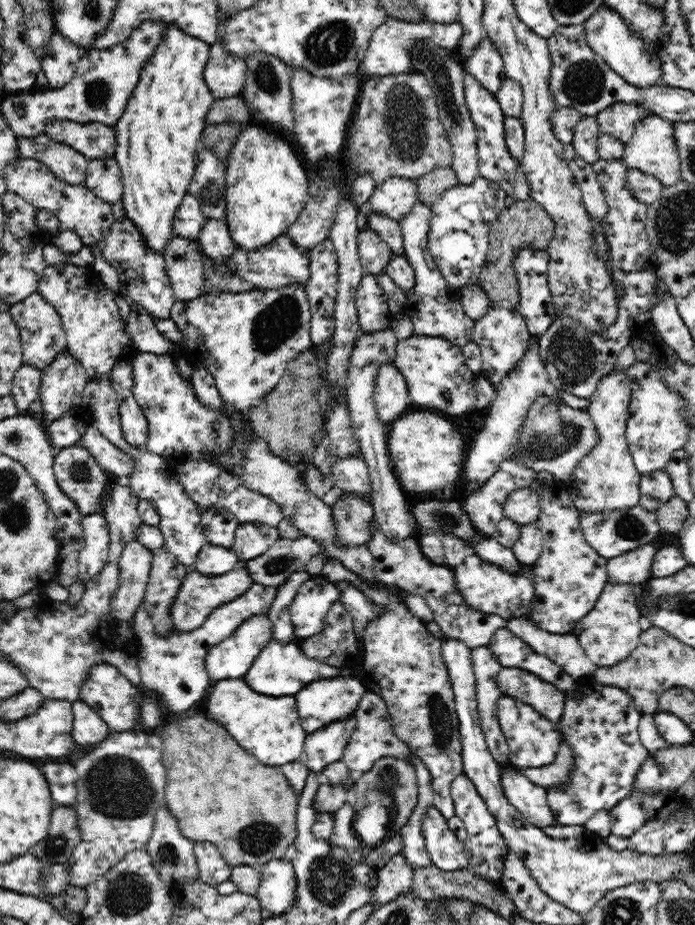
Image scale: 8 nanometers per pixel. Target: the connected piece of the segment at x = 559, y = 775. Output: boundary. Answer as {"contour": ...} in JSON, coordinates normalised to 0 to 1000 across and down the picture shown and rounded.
{"contour":[[[809,802],[804,808],[804,813],[800,815],[794,826],[776,828],[776,830],[754,830],[745,832],[748,837],[755,838],[767,848],[780,850],[790,855],[794,850],[797,852],[809,852],[817,845],[817,839],[826,832],[824,828],[826,814],[820,810],[820,805]]]}

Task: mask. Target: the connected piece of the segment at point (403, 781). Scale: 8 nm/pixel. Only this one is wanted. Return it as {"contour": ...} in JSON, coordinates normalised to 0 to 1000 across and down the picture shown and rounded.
{"contour":[[[553,817],[544,819],[537,830],[527,836],[512,839],[511,859],[512,867],[508,871],[512,880],[508,889],[508,896],[511,903],[525,915],[532,917],[542,917],[548,915],[567,897],[576,897],[587,884],[593,882],[599,869],[601,869],[601,849],[597,828],[591,824],[578,822],[577,819],[567,819],[565,817]]]}

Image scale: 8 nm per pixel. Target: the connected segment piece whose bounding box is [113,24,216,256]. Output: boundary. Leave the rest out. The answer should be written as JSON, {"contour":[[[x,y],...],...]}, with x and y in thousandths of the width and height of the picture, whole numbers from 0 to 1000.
{"contour":[[[253,26],[240,27],[233,45],[204,72],[201,86],[174,128],[163,136],[168,151],[164,170],[176,185],[178,205],[174,217],[180,234],[204,249],[210,265],[232,277],[242,262],[252,256],[247,251],[249,234],[279,190],[282,169],[288,161],[286,151],[296,136],[296,123],[311,107],[294,85],[299,63],[302,48],[279,38],[271,38]]]}

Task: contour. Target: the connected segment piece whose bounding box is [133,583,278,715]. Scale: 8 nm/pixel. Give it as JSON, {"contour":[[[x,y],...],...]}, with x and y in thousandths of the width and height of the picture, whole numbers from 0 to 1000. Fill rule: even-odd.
{"contour":[[[365,630],[342,646],[309,657],[288,679],[273,683],[250,682],[240,689],[223,686],[216,665],[204,654],[199,655],[191,670],[191,680],[199,692],[199,704],[193,707],[201,721],[204,745],[222,749],[237,770],[253,773],[291,758],[308,738],[295,721],[299,703],[328,690],[350,670],[368,664],[384,664],[397,646],[397,640],[400,635]]]}

